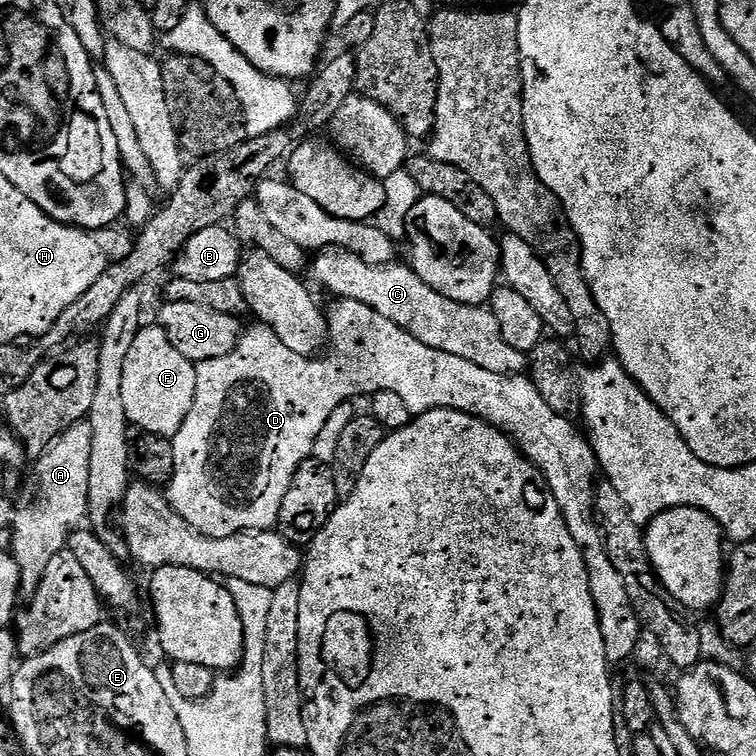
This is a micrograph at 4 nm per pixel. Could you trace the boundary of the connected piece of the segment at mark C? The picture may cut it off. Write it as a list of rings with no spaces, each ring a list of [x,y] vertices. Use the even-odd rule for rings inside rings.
[[[325,248],[315,253],[316,261],[312,264],[313,285],[321,284],[328,292],[333,292],[333,297],[362,302],[373,308],[382,318],[390,318],[402,330],[406,330],[422,346],[430,346],[434,350],[442,350],[446,354],[454,354],[454,358],[466,358],[466,362],[474,362],[474,366],[482,366],[482,370],[490,370],[490,374],[506,374],[519,376],[527,369],[528,358],[522,350],[514,350],[498,330],[498,322],[492,312],[484,306],[454,302],[418,278],[418,274],[407,263],[399,264],[368,264],[360,256],[345,251],[344,248]]]

